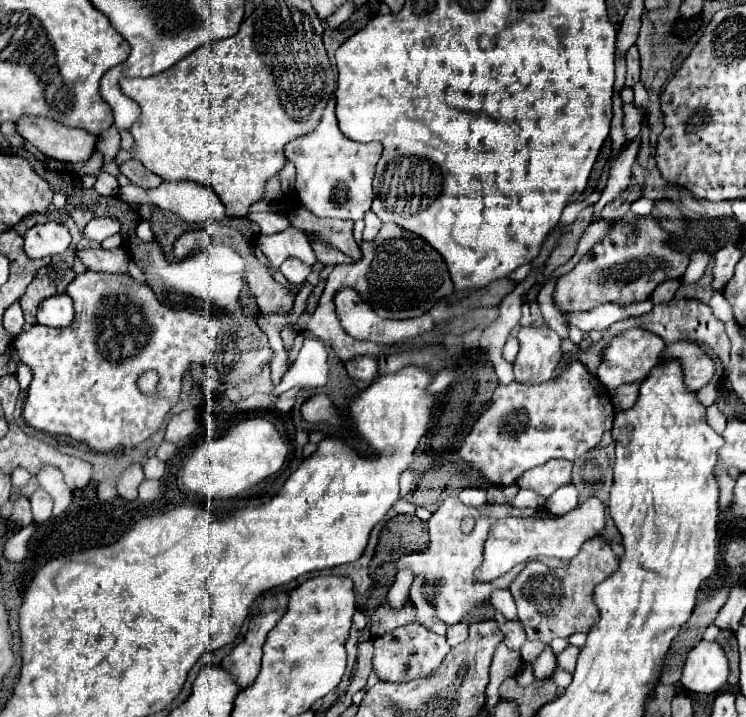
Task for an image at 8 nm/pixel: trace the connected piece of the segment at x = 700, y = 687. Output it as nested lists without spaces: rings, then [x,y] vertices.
[[[701,640],[689,654],[679,684],[697,694],[713,694],[727,684],[729,664],[717,642]]]

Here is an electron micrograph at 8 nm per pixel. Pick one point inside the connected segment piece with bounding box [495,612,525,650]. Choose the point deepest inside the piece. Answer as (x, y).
(514, 634)

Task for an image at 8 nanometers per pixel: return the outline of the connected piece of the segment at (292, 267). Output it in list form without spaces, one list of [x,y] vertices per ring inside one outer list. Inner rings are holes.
[[[287,258],[279,270],[291,284],[303,284],[311,272],[311,268],[305,266],[299,258]]]

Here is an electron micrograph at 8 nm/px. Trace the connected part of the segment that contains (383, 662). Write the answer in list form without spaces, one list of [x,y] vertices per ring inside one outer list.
[[[419,622],[405,624],[401,628],[391,630],[389,634],[375,638],[375,656],[373,656],[373,668],[377,676],[385,682],[407,682],[421,676],[429,676],[433,670],[439,668],[443,658],[449,654],[451,646],[447,644],[445,636],[439,636]]]

